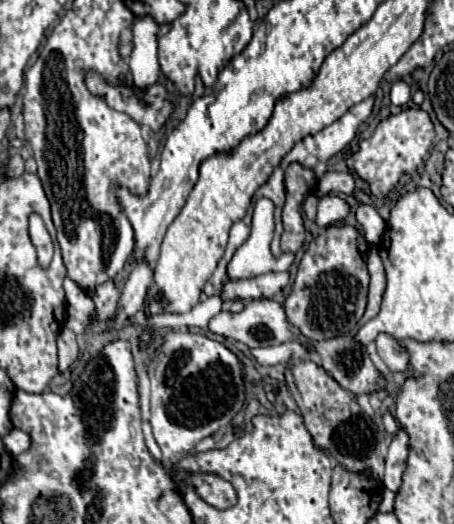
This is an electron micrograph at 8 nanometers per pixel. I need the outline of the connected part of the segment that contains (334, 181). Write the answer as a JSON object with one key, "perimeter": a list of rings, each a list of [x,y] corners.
{"perimeter":[[[326,172],[322,178],[316,182],[316,196],[326,196],[330,192],[344,192],[352,194],[354,192],[354,178],[348,172]]]}

